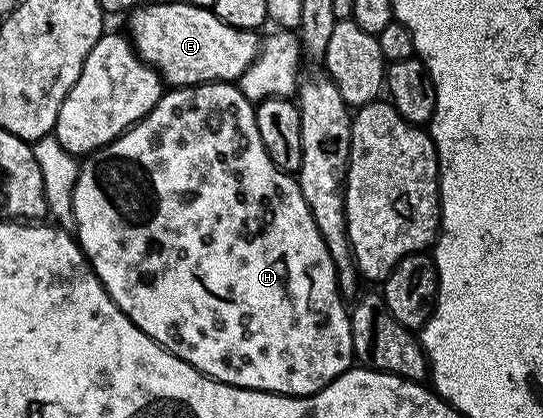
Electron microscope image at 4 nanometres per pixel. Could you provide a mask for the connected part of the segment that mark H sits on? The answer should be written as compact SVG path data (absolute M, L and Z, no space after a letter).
M209 81L206 85L169 88L160 102L137 125L80 161L78 179L74 183L72 210L76 220L74 236L112 302L143 333L150 335L150 339L207 377L263 393L308 397L325 389L335 377L353 368L352 319L346 305L344 309L346 301L336 284L336 268L330 259L330 251L326 251L326 243L314 223L314 215L310 215L310 207L302 195L299 180L293 174L283 173L270 159L270 155L266 155L266 147L262 147L262 135L258 135L253 102L248 101L235 84Z

